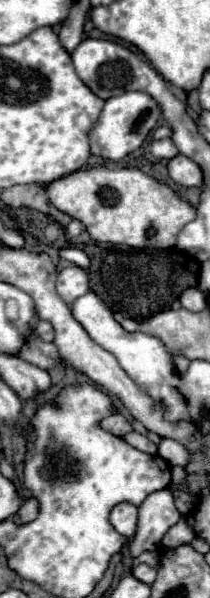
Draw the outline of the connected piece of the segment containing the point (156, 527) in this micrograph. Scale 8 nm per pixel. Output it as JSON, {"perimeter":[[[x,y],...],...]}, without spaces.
{"perimeter":[[[160,489],[150,493],[138,507],[138,531],[130,541],[132,557],[142,551],[154,551],[160,547],[166,531],[180,521],[180,511],[174,507],[174,497],[170,489]]]}

